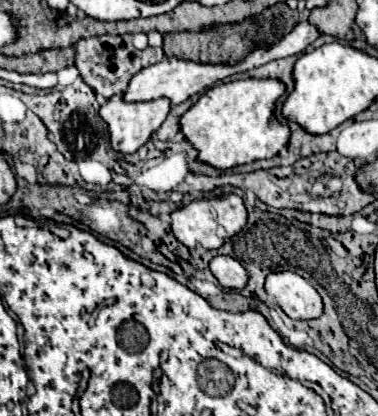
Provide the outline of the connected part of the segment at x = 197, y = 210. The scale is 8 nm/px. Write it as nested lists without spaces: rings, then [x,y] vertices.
[[[227,194],[223,198],[211,198],[211,200],[195,200],[171,212],[173,234],[187,248],[201,246],[205,250],[217,250],[225,244],[227,238],[233,238],[245,226],[245,222],[247,222],[247,210],[243,198],[235,194]]]

